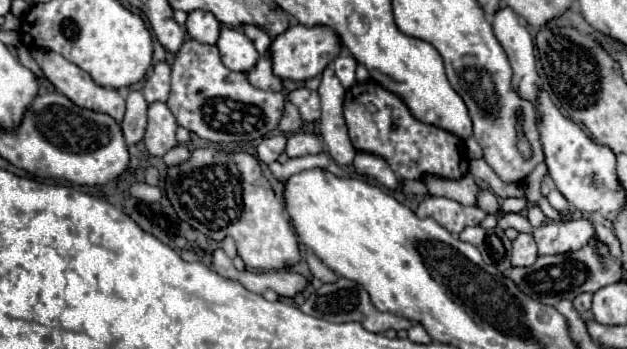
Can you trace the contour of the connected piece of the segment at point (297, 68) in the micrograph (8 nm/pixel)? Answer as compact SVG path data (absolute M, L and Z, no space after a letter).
M291 26L287 32L277 36L271 44L271 62L273 62L273 72L279 78L289 78L289 80L309 80L319 76L341 52L341 40L335 34L335 30L327 26Z

